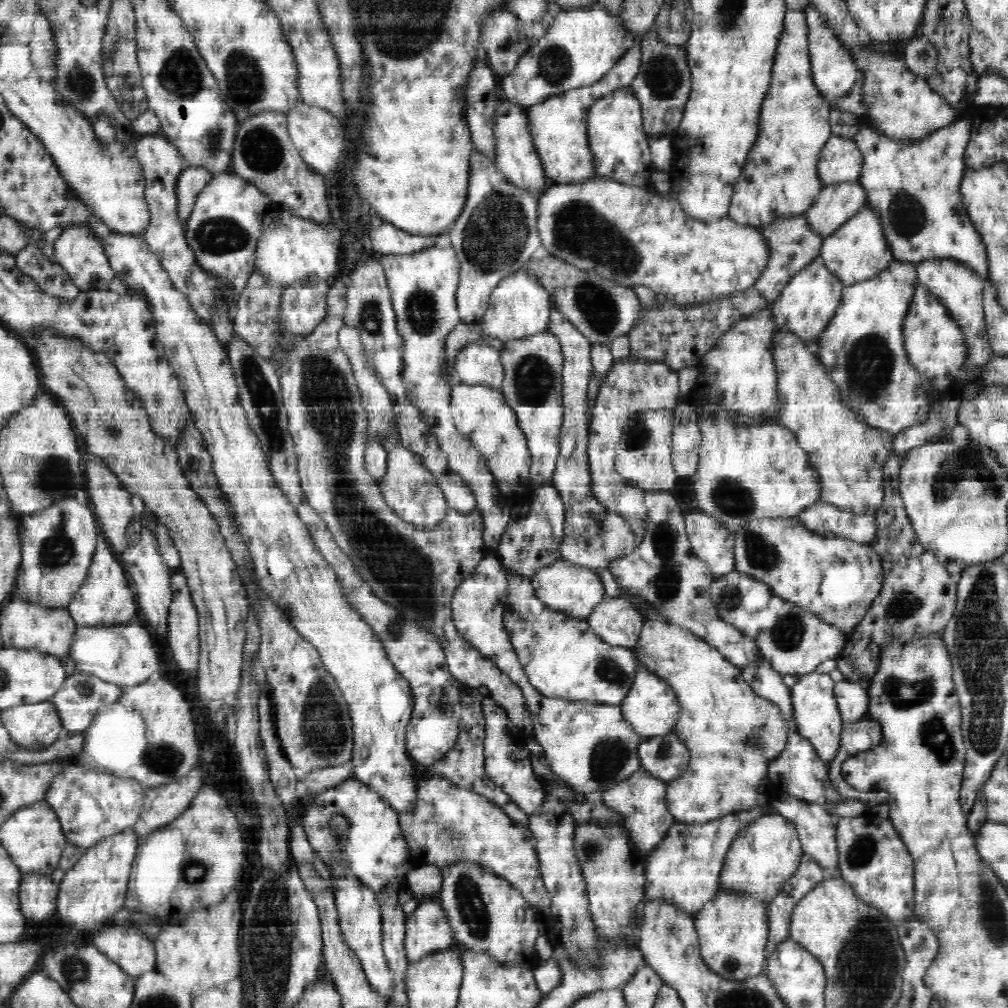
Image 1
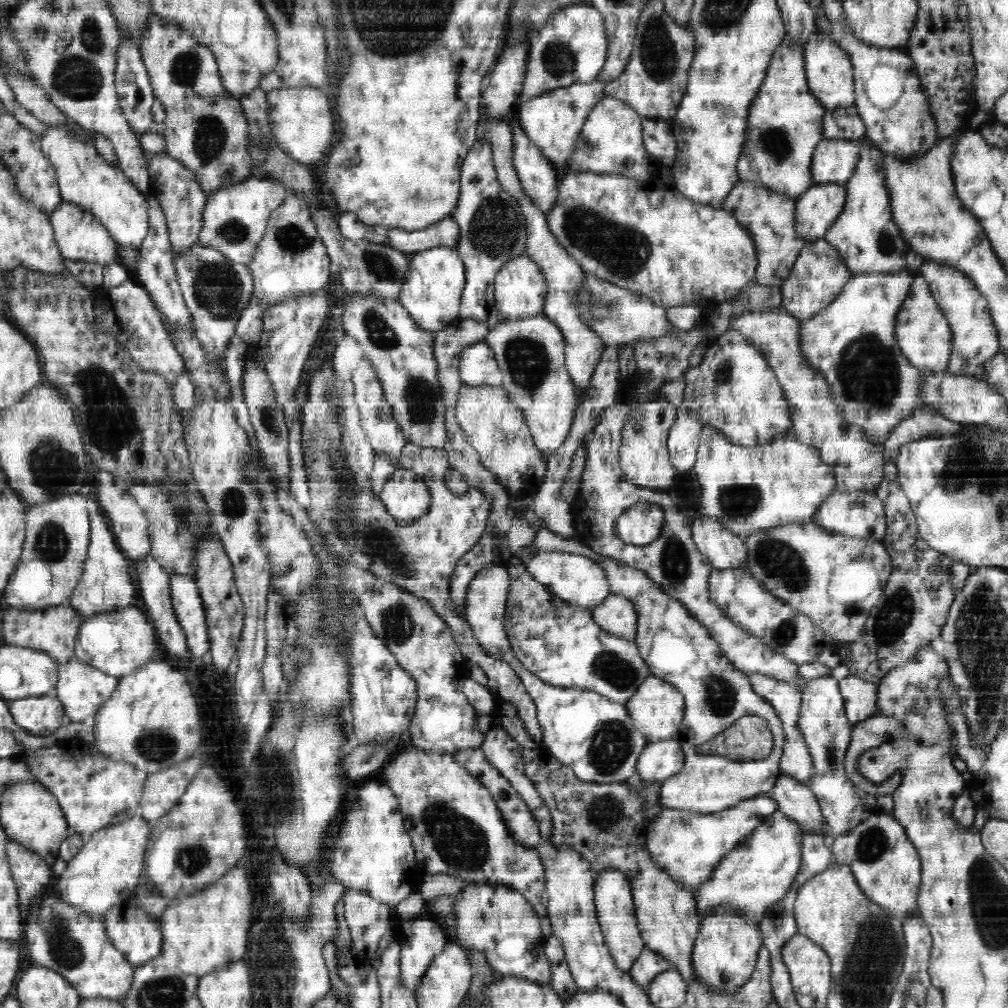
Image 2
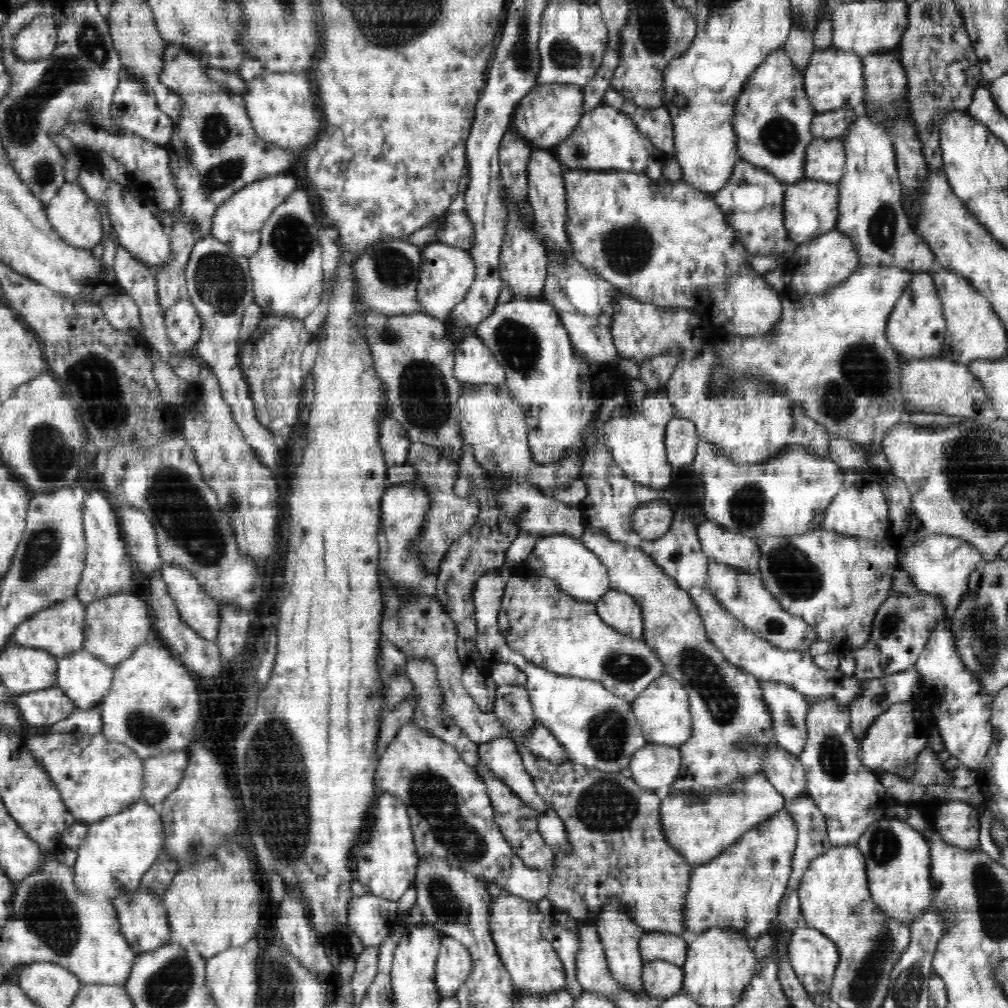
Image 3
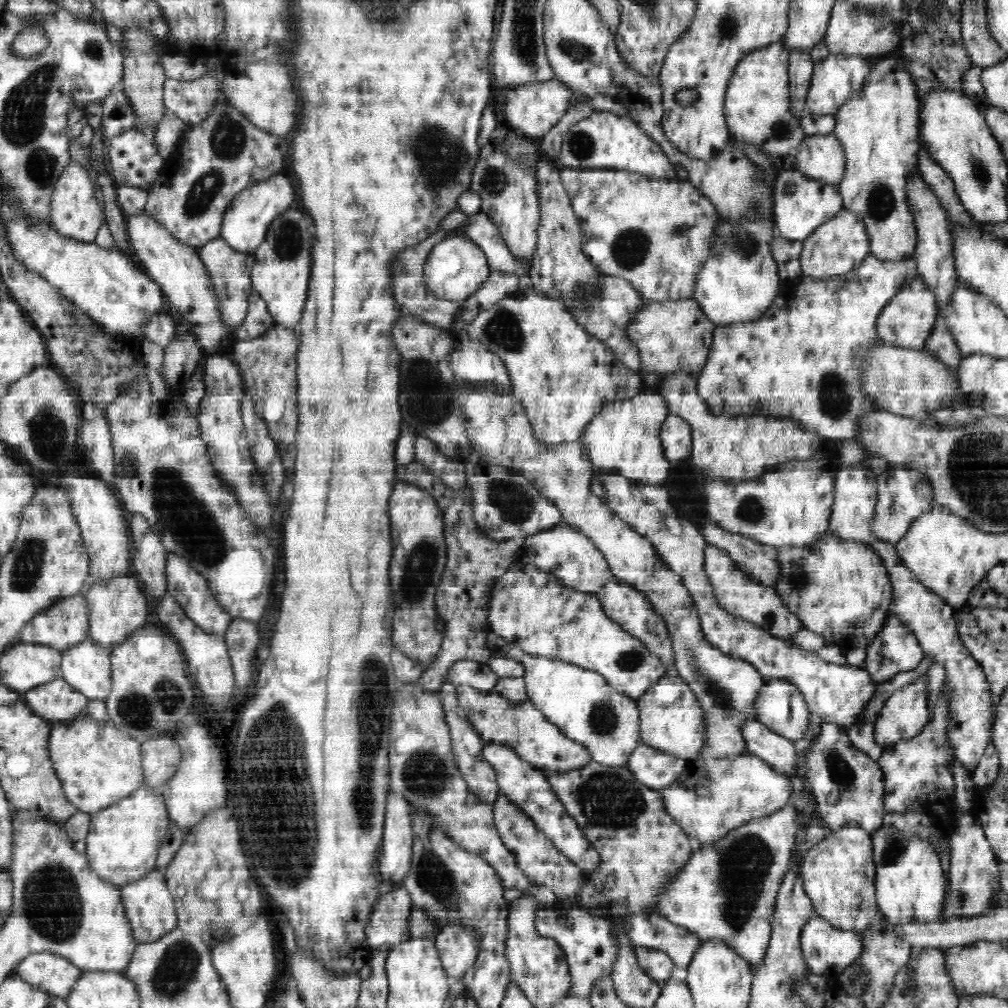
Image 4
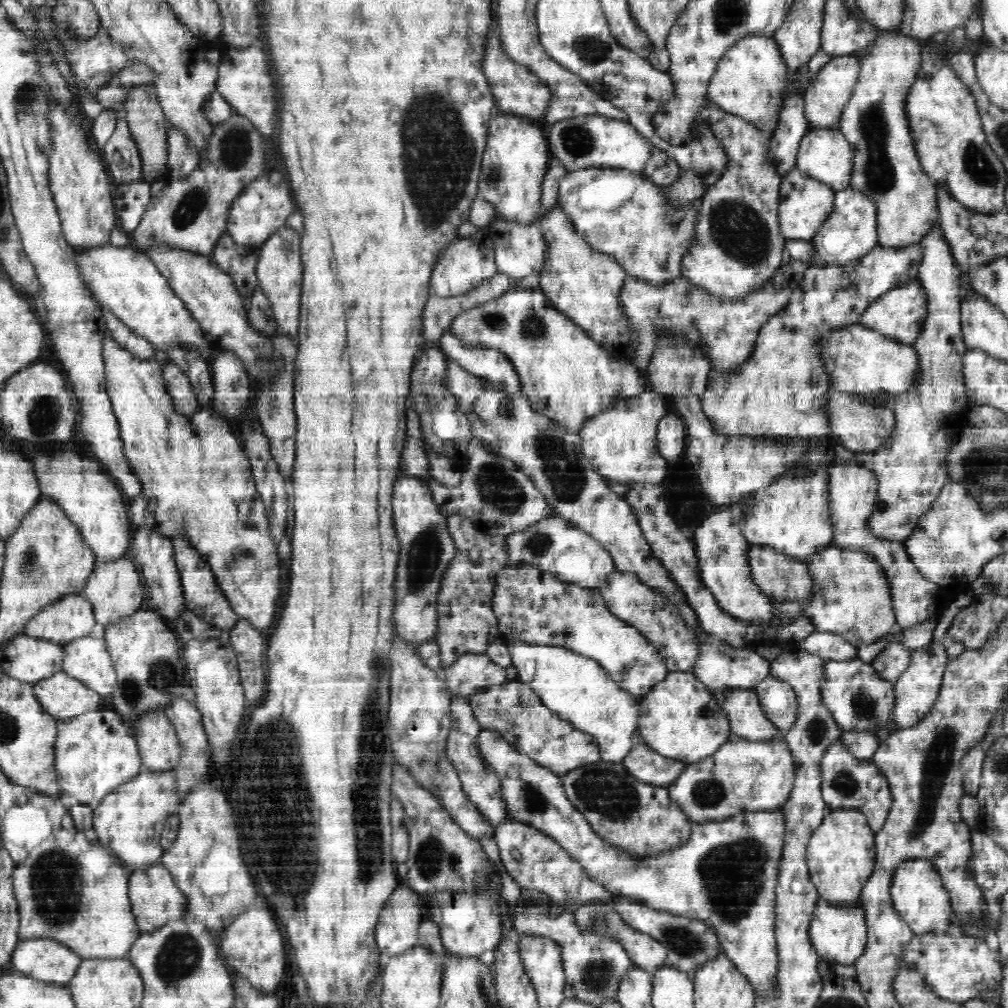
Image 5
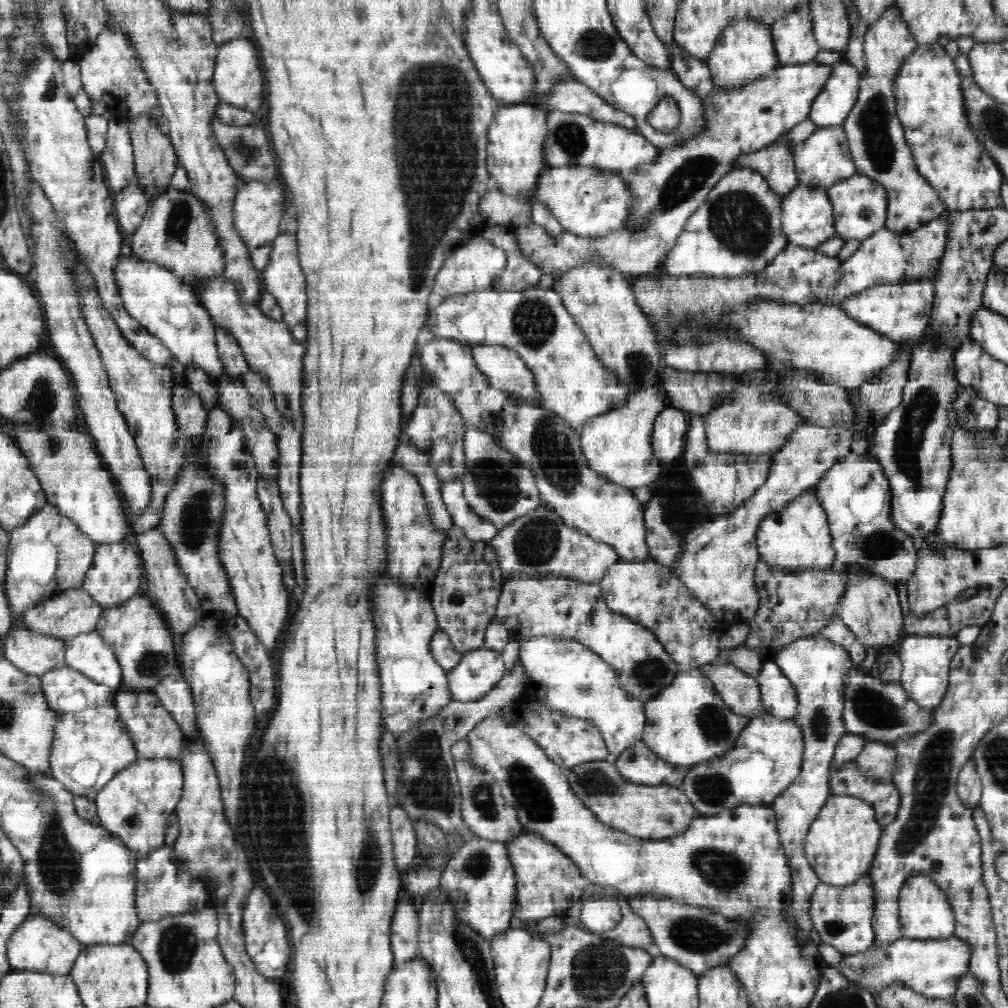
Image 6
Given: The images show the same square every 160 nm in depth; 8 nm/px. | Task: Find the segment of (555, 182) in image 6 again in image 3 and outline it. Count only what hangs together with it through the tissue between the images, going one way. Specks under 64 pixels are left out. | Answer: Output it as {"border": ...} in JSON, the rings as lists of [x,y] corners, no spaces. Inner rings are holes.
{"border":[[[574,170],[563,174],[568,220],[566,229],[572,242],[572,259],[593,270],[600,278],[617,286],[622,296],[662,307],[694,309],[708,300],[709,292],[732,278],[751,259],[737,241],[735,230],[726,222],[713,197],[682,180],[671,182],[663,176],[652,179],[631,171],[594,172]]]}

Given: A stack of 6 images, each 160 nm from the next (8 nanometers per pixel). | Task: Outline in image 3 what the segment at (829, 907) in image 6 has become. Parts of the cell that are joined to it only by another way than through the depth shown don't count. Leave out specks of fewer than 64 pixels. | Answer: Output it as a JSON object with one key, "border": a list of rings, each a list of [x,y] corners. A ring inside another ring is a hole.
{"border":[[[798,926],[794,932],[790,933],[790,936],[789,944],[785,948],[787,957],[798,980],[803,984],[804,990],[811,997],[815,994],[828,993],[831,989],[833,974],[839,964],[838,946],[828,939],[828,936],[811,926]]]}

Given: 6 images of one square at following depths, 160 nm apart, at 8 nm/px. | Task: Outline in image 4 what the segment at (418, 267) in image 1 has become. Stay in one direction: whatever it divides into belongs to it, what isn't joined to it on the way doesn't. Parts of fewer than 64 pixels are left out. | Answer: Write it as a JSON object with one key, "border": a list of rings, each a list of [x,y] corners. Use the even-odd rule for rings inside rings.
{"border":[[[454,234],[436,244],[424,263],[427,287],[436,298],[442,300],[464,300],[474,294],[492,274],[487,256],[468,236]]]}

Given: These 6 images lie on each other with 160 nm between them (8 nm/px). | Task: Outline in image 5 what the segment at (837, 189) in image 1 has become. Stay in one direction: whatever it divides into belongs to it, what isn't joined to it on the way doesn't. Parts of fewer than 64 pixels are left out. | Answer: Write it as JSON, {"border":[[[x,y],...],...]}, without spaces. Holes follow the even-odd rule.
{"border":[[[798,167],[786,172],[780,188],[779,225],[782,235],[792,241],[808,241],[820,232],[820,227],[834,212],[835,194],[828,185],[801,173]]]}

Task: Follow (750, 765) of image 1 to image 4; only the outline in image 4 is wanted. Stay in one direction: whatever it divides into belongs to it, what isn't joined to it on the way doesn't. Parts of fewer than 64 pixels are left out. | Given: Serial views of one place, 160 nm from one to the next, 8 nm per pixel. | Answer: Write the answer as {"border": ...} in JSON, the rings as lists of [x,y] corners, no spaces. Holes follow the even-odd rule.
{"border":[[[518,412],[516,418],[506,420],[504,453],[509,466],[524,475],[544,498],[560,509],[565,524],[582,531],[596,545],[607,559],[615,580],[634,587],[642,594],[648,594],[647,600],[656,606],[658,614],[664,614],[663,621],[672,646],[676,646],[674,673],[692,688],[692,694],[699,700],[705,714],[707,742],[698,757],[728,758],[729,755],[747,754],[742,727],[753,712],[754,702],[765,686],[766,679],[751,663],[723,654],[707,641],[701,629],[699,612],[680,575],[671,571],[662,562],[652,543],[618,518],[602,497],[592,495],[590,480],[595,472],[582,442],[576,440],[556,445],[540,442],[535,438],[527,414]]]}

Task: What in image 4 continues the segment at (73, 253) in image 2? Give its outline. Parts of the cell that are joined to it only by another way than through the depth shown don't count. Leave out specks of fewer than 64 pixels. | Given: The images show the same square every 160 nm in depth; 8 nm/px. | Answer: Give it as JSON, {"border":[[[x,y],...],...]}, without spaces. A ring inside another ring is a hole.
{"border":[[[74,159],[69,160],[68,166],[57,180],[51,201],[50,221],[58,234],[78,242],[95,243],[102,221],[107,220],[102,215],[95,192],[96,184],[92,183],[92,176],[88,175],[87,168],[80,166]]]}

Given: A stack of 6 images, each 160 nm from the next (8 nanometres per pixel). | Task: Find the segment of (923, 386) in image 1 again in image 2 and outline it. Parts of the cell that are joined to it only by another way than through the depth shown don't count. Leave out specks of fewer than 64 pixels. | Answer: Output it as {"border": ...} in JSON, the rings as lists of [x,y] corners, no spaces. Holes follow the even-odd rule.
{"border":[[[906,269],[854,274],[821,314],[800,321],[801,356],[812,369],[824,375],[832,401],[840,408],[844,420],[860,427],[868,441],[877,445],[882,445],[900,422],[923,406],[918,397],[922,371],[907,361],[894,334],[897,315],[915,277],[916,273]]]}

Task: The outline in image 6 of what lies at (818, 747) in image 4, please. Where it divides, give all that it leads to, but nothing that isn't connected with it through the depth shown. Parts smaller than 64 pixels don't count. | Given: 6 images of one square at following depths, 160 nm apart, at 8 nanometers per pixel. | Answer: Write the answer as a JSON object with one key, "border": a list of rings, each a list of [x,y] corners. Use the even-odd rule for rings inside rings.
{"border":[[[854,761],[829,775],[829,792],[866,801],[875,810],[875,819],[883,827],[895,820],[901,804],[900,792],[891,780],[861,776]]]}

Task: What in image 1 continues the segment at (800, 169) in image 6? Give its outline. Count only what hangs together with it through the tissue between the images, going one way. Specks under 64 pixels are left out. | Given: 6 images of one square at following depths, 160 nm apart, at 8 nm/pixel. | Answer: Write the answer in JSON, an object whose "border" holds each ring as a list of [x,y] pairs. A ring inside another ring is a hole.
{"border":[[[832,135],[818,156],[817,172],[821,183],[834,185],[857,182],[863,170],[863,156],[853,139]]]}

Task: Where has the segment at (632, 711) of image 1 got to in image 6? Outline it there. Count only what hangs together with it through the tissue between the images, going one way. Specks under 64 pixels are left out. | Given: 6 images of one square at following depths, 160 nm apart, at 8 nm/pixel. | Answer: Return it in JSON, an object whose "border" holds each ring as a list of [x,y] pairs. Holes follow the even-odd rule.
{"border":[[[699,669],[680,671],[670,686],[645,702],[647,726],[642,741],[668,764],[690,769],[722,757],[734,748],[736,739],[748,726],[748,717],[740,717],[726,706],[713,683]]]}

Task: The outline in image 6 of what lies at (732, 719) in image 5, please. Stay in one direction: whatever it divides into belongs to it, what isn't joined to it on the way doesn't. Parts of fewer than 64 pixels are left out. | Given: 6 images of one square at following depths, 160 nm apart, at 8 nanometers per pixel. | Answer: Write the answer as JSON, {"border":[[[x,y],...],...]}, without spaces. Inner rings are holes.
{"border":[[[714,663],[704,665],[700,669],[706,674],[709,681],[713,683],[720,699],[724,700],[726,706],[729,706],[730,710],[734,711],[736,715],[748,717],[748,721],[752,721],[753,718],[765,714],[766,708],[761,703],[761,693],[756,676],[744,674],[735,664]]]}

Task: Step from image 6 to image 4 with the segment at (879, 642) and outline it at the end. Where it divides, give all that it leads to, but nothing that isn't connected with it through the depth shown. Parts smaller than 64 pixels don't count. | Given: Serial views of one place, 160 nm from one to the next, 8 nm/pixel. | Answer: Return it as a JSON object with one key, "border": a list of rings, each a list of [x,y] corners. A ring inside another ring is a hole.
{"border":[[[830,532],[812,545],[785,546],[777,550],[782,572],[779,574],[775,589],[784,606],[800,619],[806,629],[821,634],[827,644],[841,647],[845,654],[854,648],[867,649],[883,628],[884,621],[892,612],[893,604],[893,588],[888,571],[876,551],[856,541],[842,540]]]}

